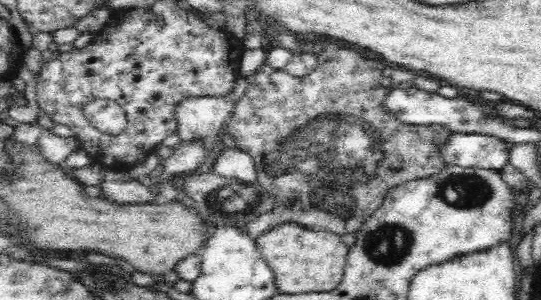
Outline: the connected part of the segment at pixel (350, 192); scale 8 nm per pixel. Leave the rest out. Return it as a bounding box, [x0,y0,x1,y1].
[225,40,454,241]

